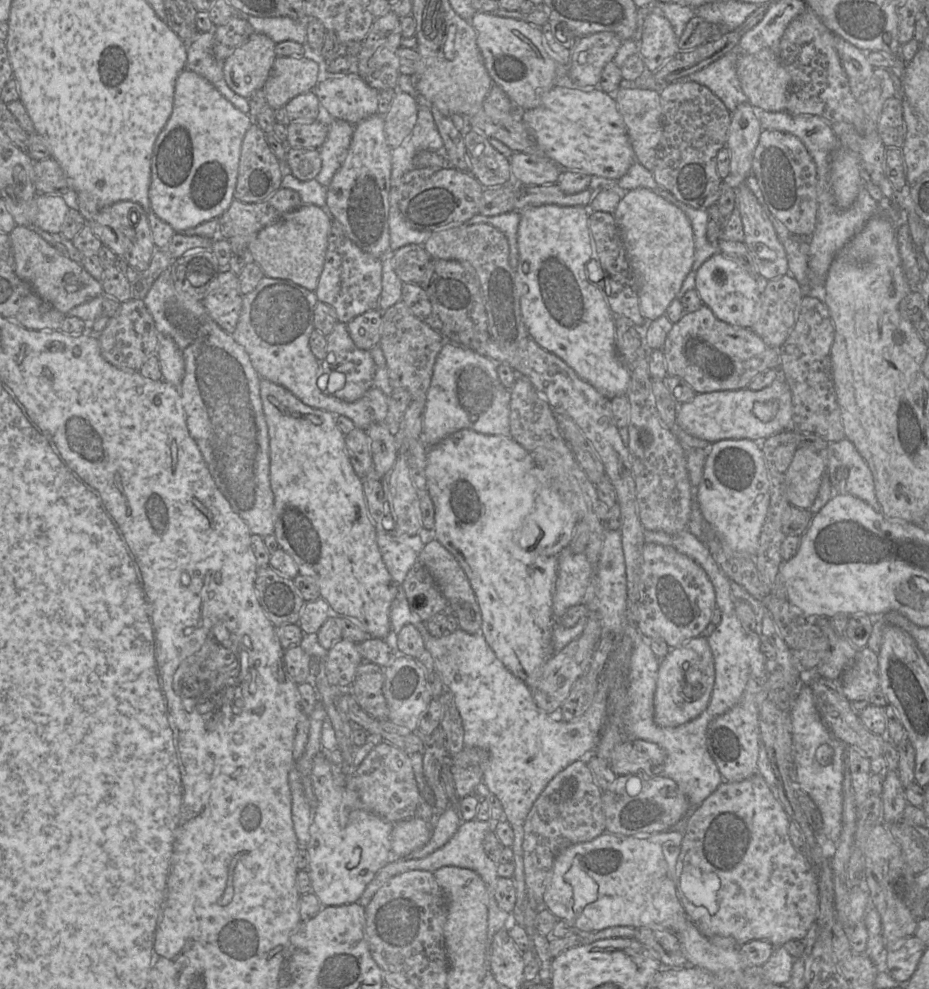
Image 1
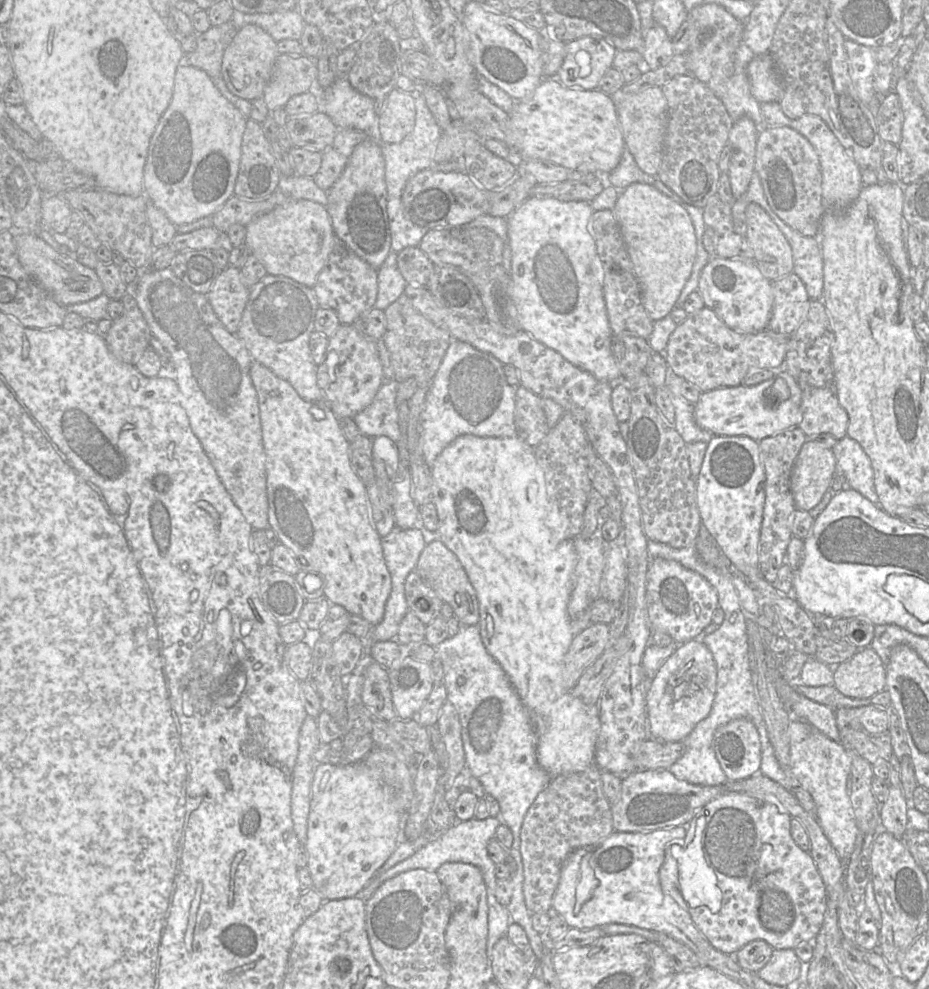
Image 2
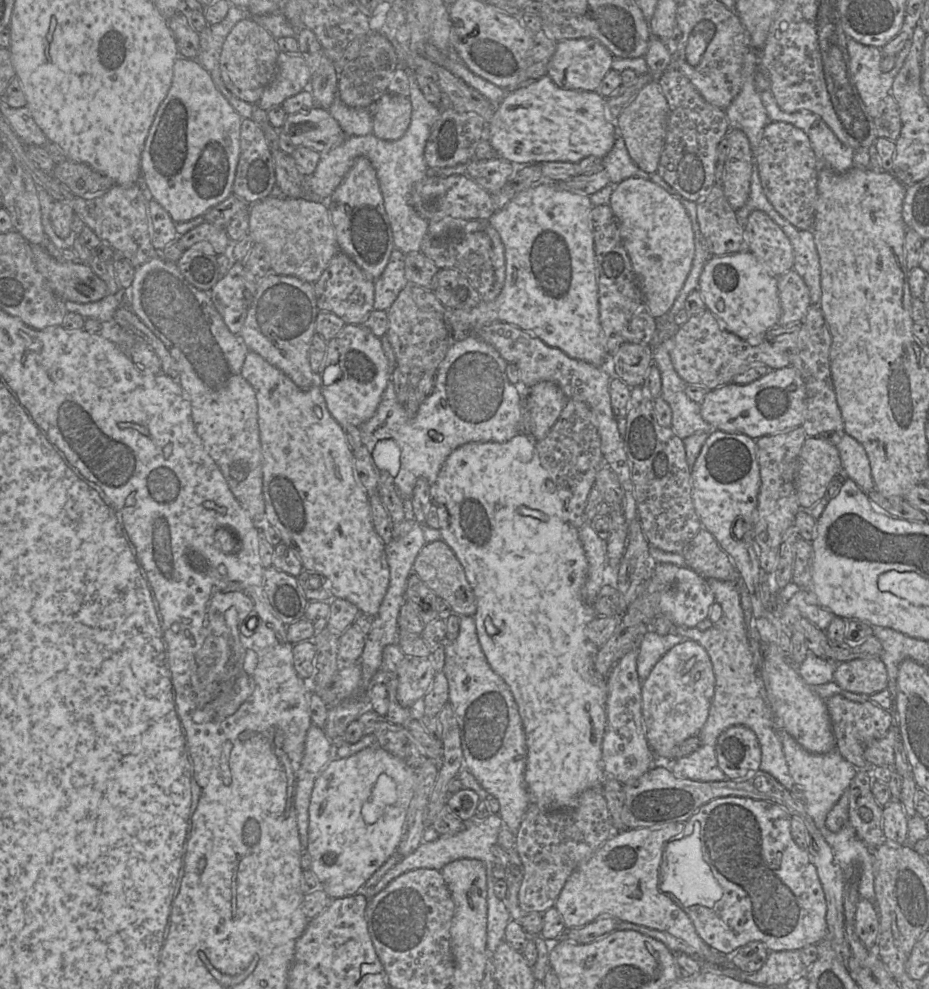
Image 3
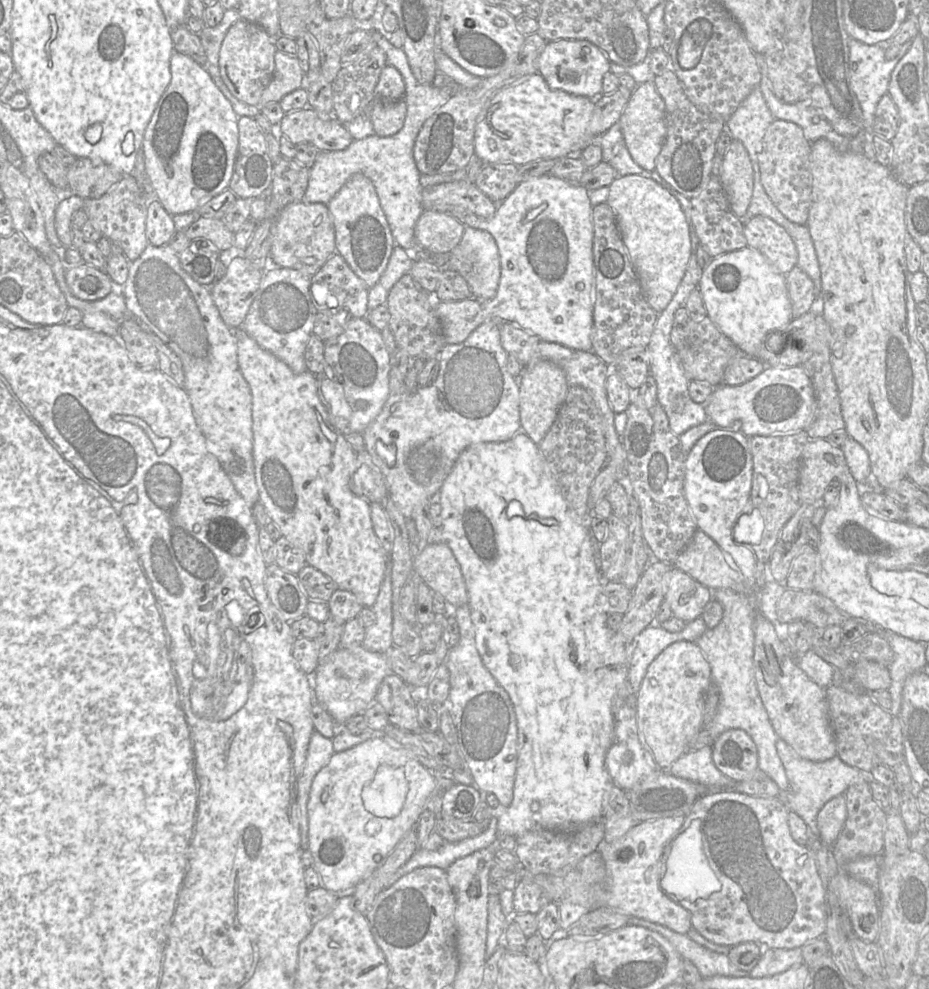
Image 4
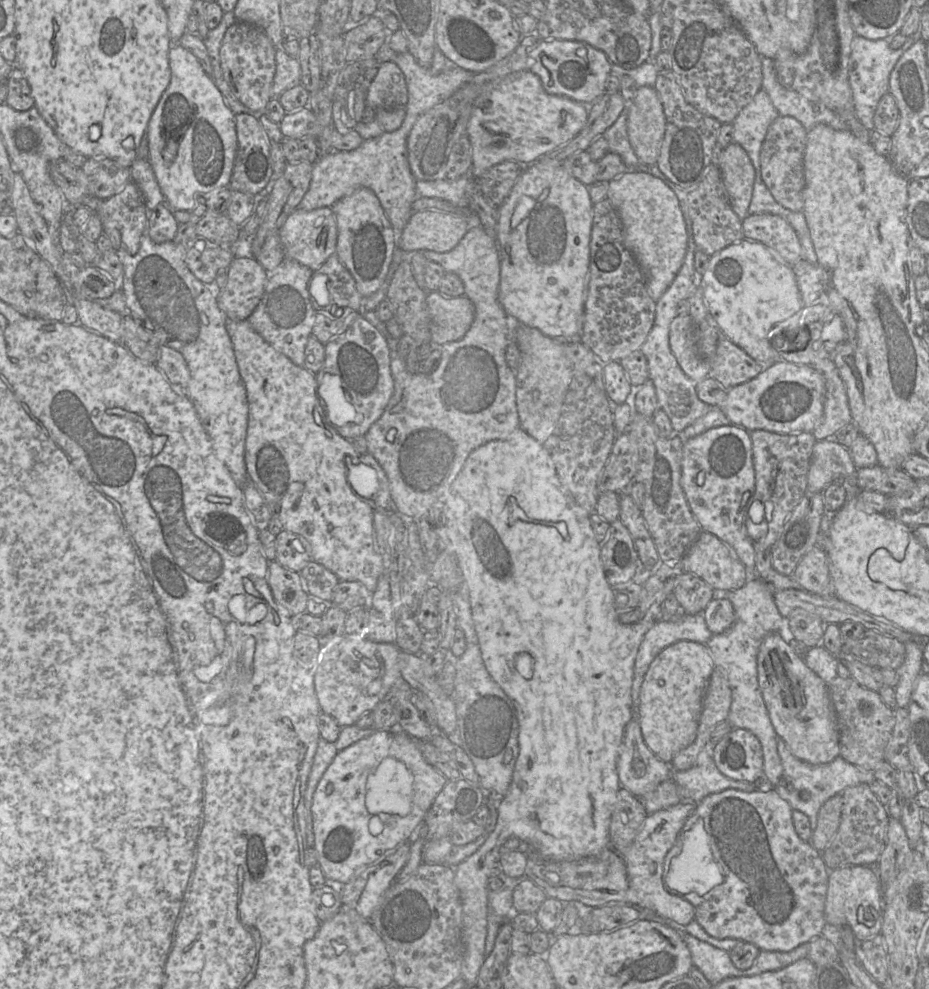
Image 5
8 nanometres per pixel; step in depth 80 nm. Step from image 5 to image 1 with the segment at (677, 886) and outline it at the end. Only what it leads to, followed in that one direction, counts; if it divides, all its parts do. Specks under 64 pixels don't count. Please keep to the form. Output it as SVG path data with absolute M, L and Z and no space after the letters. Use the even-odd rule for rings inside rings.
M697 869L689 870L688 883L679 882L678 898L682 903L683 897L687 897L695 906L702 906L713 915L719 910L717 902L719 889L720 883L716 875Z

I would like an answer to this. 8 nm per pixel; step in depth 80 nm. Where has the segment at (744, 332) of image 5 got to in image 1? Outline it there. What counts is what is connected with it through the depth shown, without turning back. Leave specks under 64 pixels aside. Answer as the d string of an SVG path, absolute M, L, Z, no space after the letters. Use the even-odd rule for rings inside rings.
M717 253L698 269L695 288L703 302L719 319L732 326L751 328L757 321L761 293L769 280L757 278L745 271L736 261Z

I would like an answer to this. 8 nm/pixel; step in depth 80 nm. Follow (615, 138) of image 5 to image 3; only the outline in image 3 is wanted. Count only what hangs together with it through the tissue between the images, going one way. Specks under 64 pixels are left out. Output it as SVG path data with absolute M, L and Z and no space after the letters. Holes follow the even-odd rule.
M617 133L610 152L602 158L602 165L610 180L609 185L617 185L623 180L636 177L650 180L651 175L641 170L631 159L623 138Z

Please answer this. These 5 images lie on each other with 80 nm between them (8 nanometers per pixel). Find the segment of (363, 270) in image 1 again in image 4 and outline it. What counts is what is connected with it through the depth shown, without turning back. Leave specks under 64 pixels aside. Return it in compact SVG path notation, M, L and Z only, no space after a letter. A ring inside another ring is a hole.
M335 252L333 255L329 257L326 263L320 268L320 270L311 277L310 281L310 298L318 312L323 312L326 314L336 314L340 310L347 311L351 318L365 318L367 316L368 311L368 294L369 287L365 284L365 282L359 278L353 270L349 267L345 259Z

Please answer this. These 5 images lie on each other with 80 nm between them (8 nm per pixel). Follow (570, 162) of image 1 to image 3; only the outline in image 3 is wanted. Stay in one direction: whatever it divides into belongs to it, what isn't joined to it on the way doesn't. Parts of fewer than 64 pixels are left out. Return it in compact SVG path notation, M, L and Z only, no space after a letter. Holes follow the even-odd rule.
M545 75L531 84L507 91L502 102L496 107L494 115L488 125L484 122L484 129L482 132L482 140L487 140L498 154L498 158L509 161L516 172L529 164L542 164L548 162L571 162L579 163L582 159L595 156L599 159L604 158L613 148L615 139L618 133L615 120L612 120L607 111L606 98L601 96L598 92L590 92L575 89L561 89L553 80Z

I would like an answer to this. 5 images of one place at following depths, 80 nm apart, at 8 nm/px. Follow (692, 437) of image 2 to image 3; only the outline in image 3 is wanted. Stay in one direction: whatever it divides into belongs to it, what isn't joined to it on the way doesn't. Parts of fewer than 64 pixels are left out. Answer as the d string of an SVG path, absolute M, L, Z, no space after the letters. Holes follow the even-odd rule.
M670 341L653 347L653 363L661 375L660 396L669 404L672 411L670 427L680 438L685 439L696 433L712 433L714 430L701 416L700 404L686 394L687 383L678 375L670 356Z

